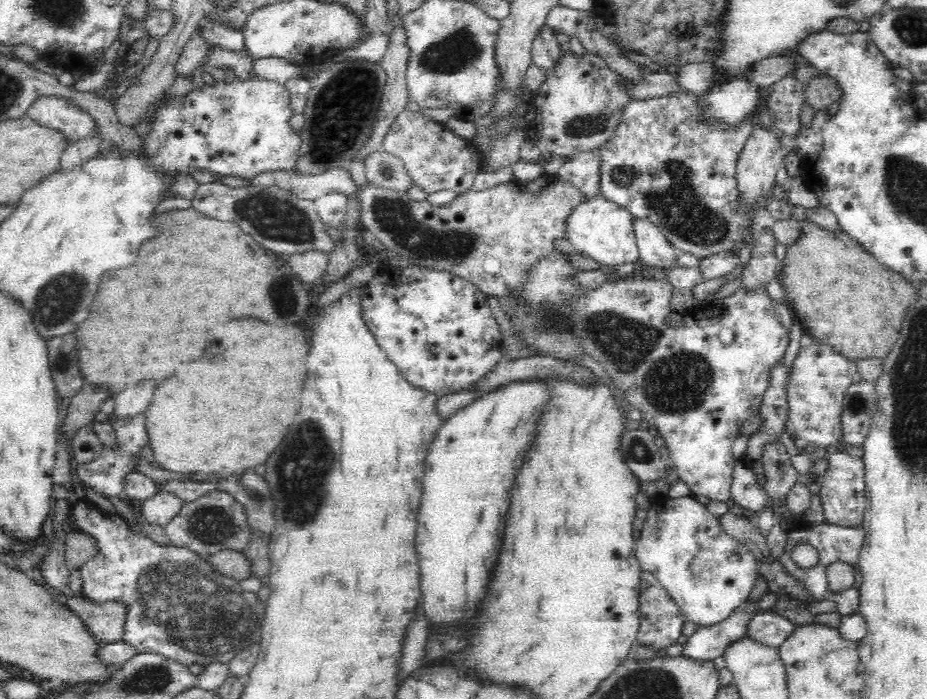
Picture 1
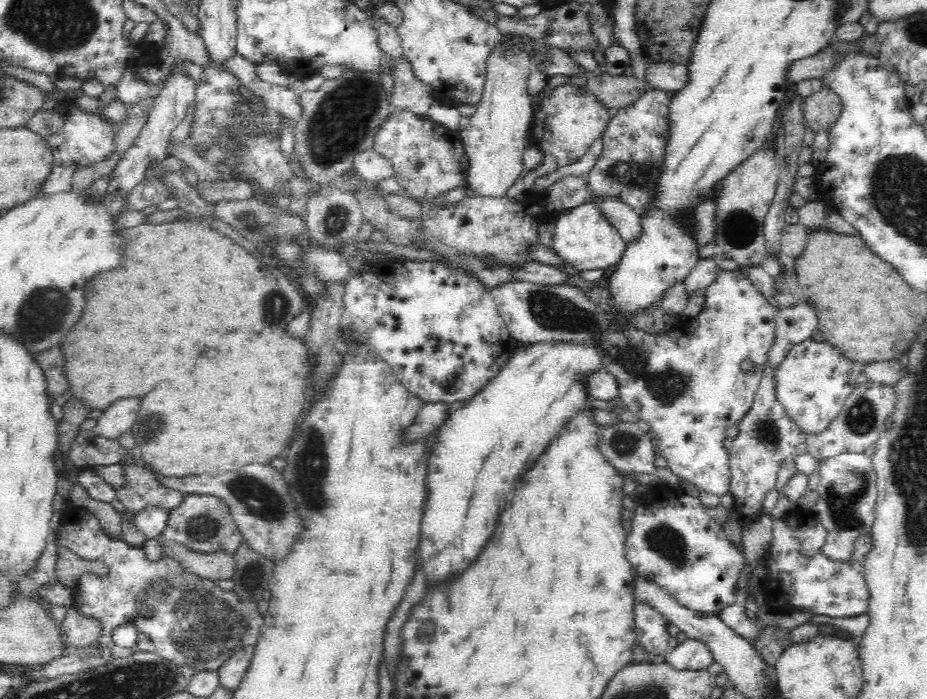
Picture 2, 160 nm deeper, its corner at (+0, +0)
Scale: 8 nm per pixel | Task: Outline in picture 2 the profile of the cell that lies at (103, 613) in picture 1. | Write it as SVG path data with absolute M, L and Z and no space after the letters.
M71 606L66 609L65 619L62 621L62 633L64 633L66 643L68 643L66 654L77 648L94 645L104 630L102 619L88 617L78 607Z

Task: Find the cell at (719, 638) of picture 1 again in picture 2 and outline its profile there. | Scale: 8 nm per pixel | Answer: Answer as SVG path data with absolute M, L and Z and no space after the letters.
M686 639L665 654L666 661L676 669L707 669L713 661L706 641Z

